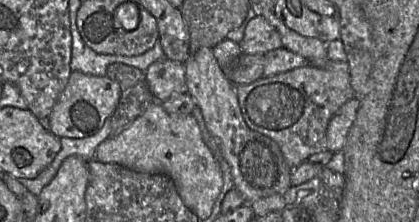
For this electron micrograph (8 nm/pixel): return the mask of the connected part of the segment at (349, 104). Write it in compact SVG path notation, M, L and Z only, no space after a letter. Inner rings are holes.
M355 95L343 104L330 119L326 131L328 151L335 153L342 150L348 131L356 118L359 104L360 98Z

